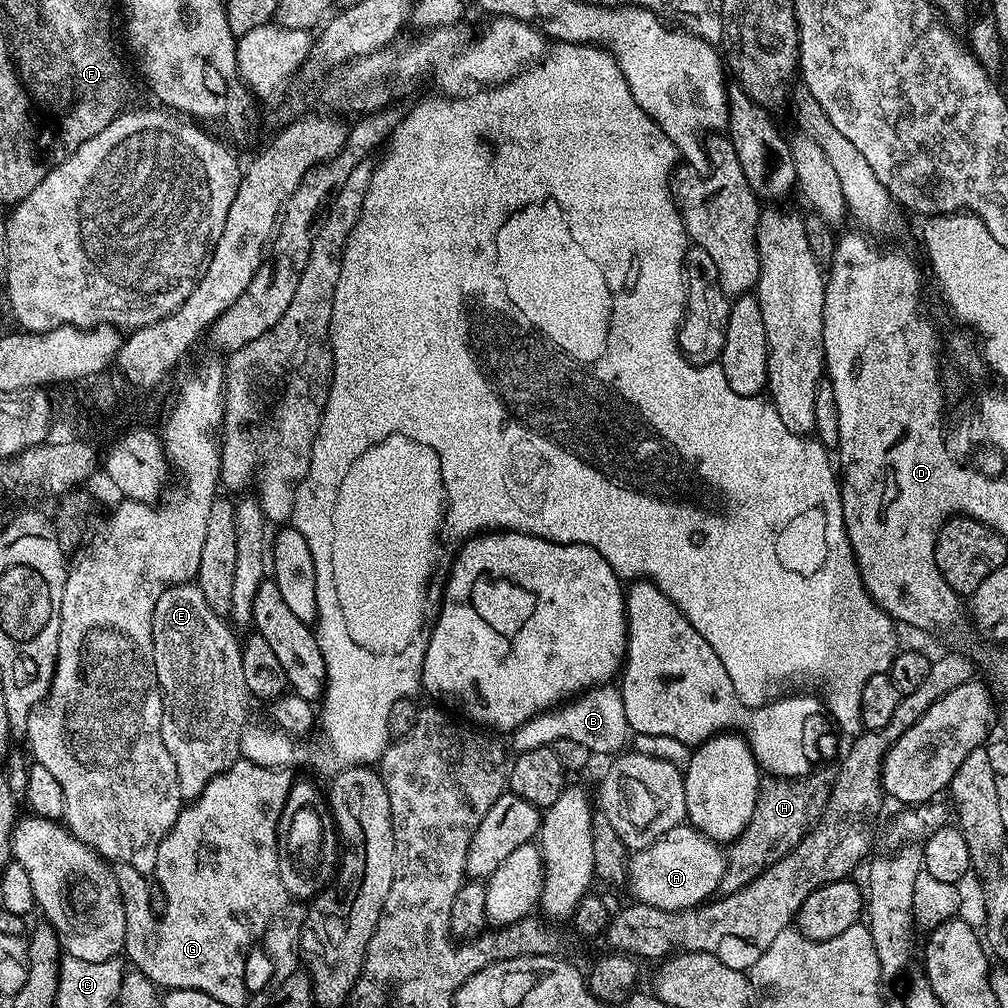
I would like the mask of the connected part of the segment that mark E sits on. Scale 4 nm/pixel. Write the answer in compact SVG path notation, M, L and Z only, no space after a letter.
M176 584L167 588L156 603L152 619L152 641L154 662L164 696L162 710L162 742L174 758L178 770L178 786L185 801L191 802L200 796L206 786L227 771L240 756L240 739L244 729L249 727L248 700L250 693L246 677L242 675L242 644L232 633L233 625L225 617L210 610L210 602L202 595L199 584Z

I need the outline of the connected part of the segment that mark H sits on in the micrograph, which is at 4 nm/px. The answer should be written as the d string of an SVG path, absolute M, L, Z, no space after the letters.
M814 770L809 776L795 778L765 775L761 779L754 814L750 814L746 830L742 830L742 834L731 841L727 849L724 877L718 889L721 897L742 890L767 868L794 851L798 842L802 842L802 838L806 838L816 823L824 817L834 779L831 771L824 771Z

